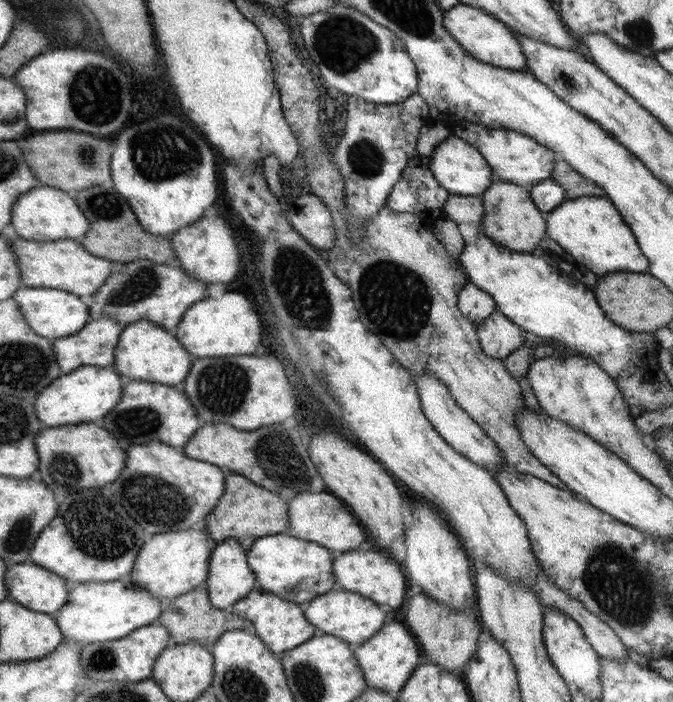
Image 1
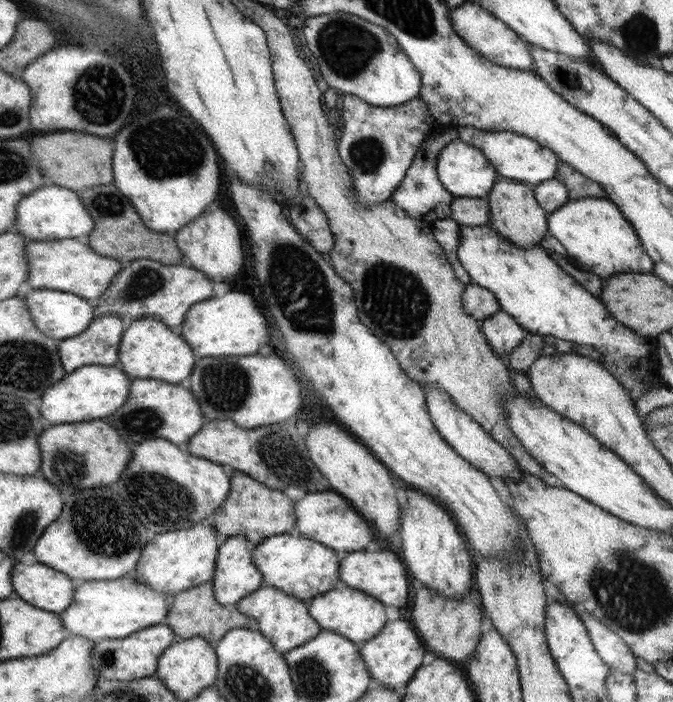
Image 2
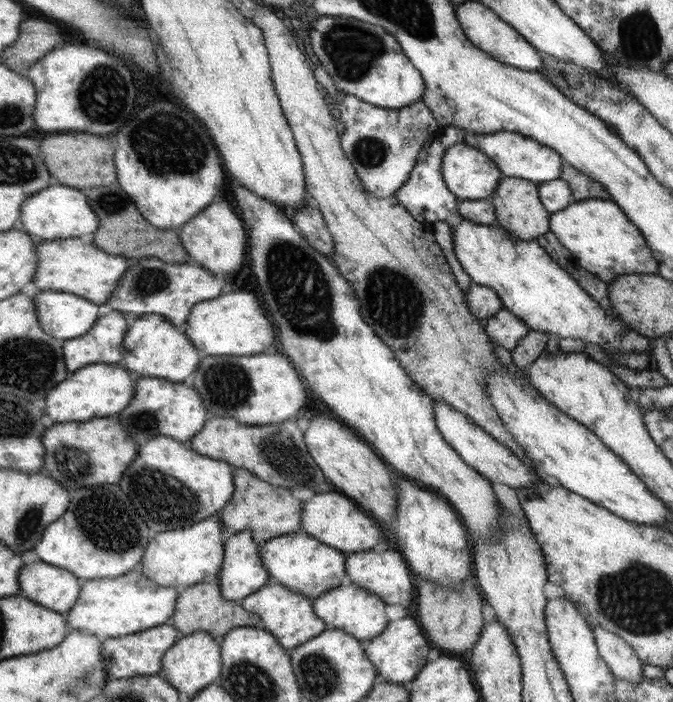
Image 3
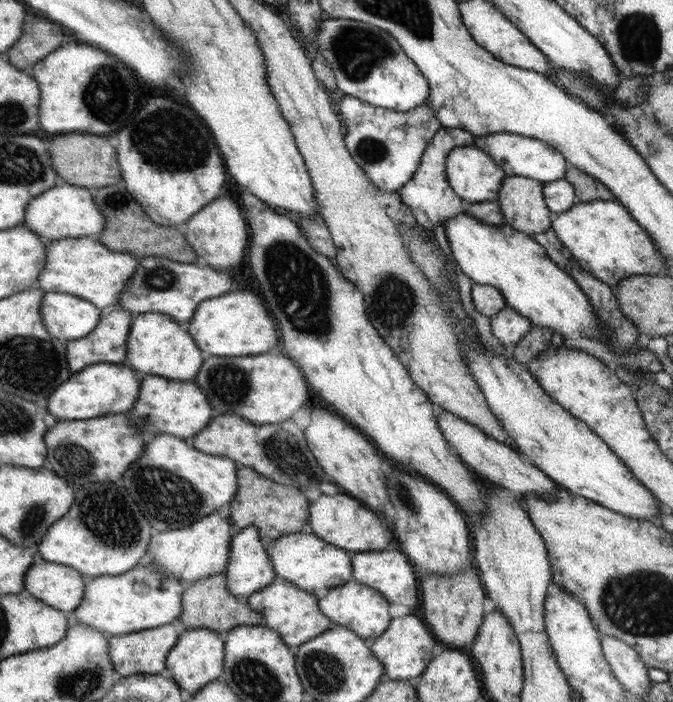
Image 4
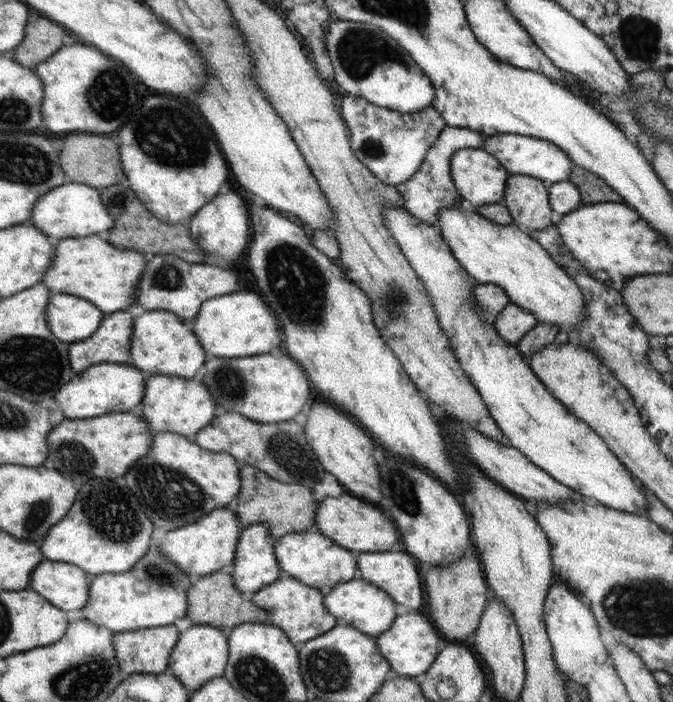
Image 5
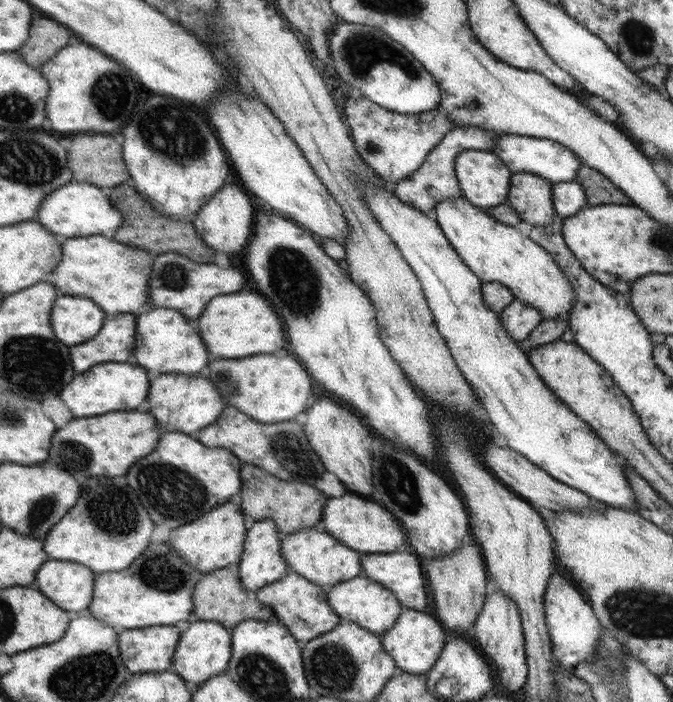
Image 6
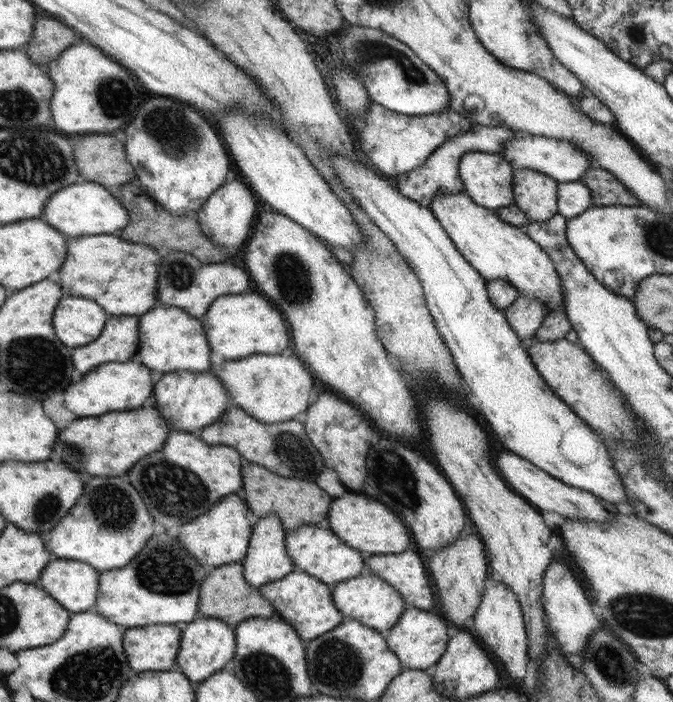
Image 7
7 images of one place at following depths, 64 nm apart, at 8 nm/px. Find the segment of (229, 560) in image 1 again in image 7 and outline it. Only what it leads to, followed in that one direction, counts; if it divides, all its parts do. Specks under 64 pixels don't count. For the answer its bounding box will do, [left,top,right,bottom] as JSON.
[241,514,297,588]

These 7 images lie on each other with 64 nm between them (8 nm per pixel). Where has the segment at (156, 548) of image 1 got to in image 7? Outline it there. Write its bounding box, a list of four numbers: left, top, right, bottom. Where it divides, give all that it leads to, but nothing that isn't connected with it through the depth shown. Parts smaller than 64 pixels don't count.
[178,493,255,572]

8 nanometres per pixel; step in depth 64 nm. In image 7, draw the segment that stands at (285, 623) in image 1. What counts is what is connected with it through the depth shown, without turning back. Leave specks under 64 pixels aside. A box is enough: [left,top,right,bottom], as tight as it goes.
[260,570,346,642]

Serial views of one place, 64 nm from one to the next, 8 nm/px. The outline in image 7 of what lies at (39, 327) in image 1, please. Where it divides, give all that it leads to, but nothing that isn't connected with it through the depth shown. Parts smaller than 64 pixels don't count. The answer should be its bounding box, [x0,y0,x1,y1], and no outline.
[53,295,109,347]

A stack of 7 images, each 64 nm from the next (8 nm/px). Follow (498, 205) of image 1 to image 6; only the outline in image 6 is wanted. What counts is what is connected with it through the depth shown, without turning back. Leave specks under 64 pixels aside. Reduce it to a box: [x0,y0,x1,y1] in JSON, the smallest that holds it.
[506,172,557,226]

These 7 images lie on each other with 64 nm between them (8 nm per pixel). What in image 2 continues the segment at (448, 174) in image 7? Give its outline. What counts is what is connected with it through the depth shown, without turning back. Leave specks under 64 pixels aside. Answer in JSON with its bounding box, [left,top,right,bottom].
[391,127,459,223]

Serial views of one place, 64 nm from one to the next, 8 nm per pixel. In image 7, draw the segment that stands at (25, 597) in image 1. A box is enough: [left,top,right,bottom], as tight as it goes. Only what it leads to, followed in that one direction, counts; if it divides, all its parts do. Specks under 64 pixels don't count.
[36,558,101,614]

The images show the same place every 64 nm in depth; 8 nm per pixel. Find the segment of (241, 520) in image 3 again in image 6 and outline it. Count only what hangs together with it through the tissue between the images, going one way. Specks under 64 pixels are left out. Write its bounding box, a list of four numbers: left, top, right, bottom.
[239,463,328,536]

